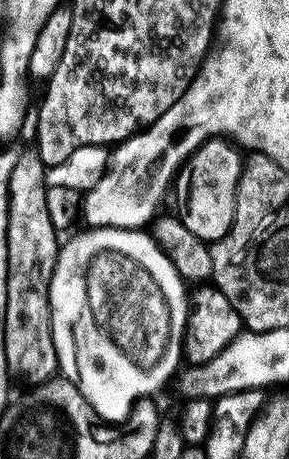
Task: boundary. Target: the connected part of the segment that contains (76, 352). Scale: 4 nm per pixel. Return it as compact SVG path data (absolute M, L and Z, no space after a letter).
M92 227L83 229L80 235L72 234L71 240L64 242L59 249L59 256L53 269L53 277L49 285L49 305L51 306L51 332L53 345L57 353L59 371L62 378L75 383L77 389L89 401L91 407L99 414L100 420L112 425L122 424L129 418L135 404L140 399L151 399L166 385L176 378L180 370L179 359L184 358L183 340L187 333L187 312L189 310L189 287L179 275L173 261L146 230L130 227Z

